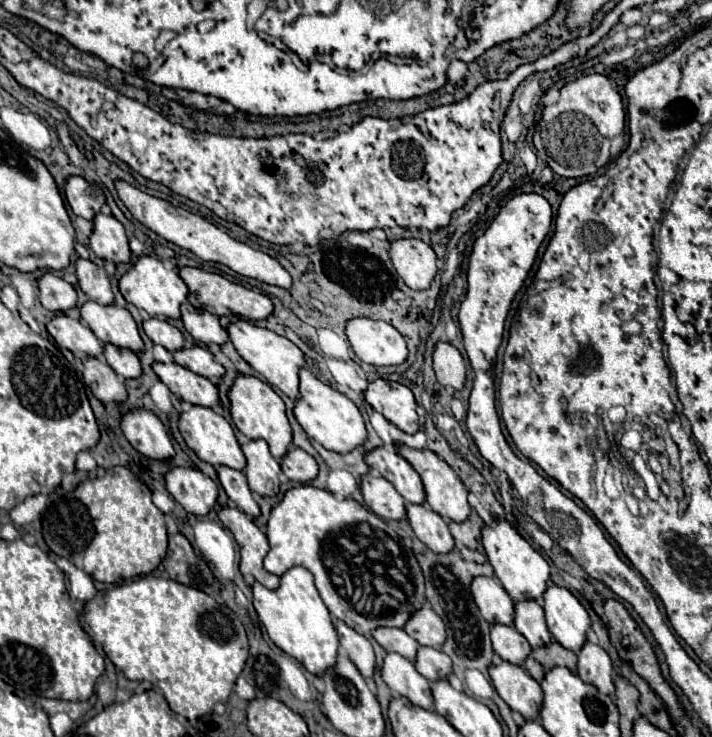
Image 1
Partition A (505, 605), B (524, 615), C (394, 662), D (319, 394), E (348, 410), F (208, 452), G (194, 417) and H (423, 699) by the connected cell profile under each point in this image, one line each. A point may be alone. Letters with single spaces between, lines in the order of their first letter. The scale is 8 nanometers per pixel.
A
B
C H
D E
F G

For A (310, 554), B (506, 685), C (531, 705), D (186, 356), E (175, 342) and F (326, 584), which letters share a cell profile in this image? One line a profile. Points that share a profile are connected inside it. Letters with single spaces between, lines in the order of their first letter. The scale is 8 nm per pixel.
A F
B C
D
E

